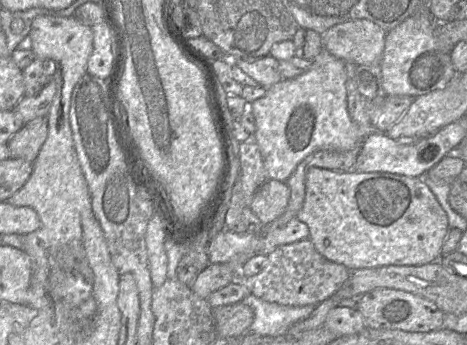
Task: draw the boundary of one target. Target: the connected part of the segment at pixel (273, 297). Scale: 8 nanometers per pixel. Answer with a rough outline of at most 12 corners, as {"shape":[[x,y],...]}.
{"shape":[[309,239],[277,247],[235,281],[284,306],[317,305],[348,280]]}

